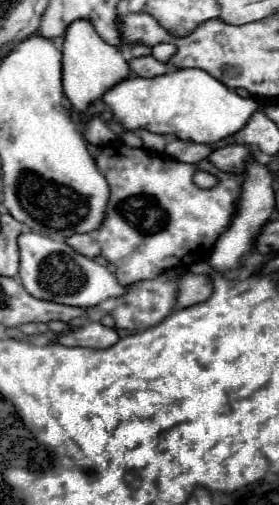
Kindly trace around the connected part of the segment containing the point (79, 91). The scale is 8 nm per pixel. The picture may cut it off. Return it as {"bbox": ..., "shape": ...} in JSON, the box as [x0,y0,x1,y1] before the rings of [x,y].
{"bbox":[63,20,131,112],"shape":[[[75,20],[65,34],[63,44],[63,90],[77,112],[83,112],[89,102],[101,98],[107,90],[131,76],[131,68],[123,52],[103,42],[87,20]]]}

